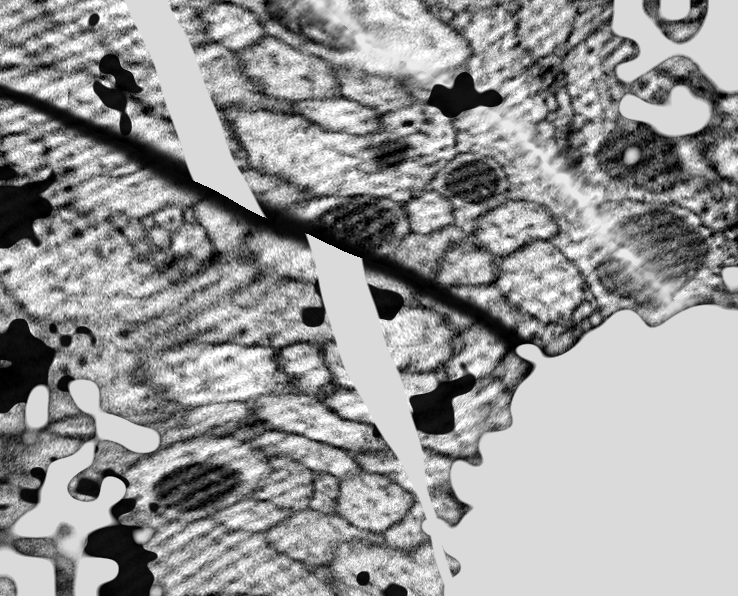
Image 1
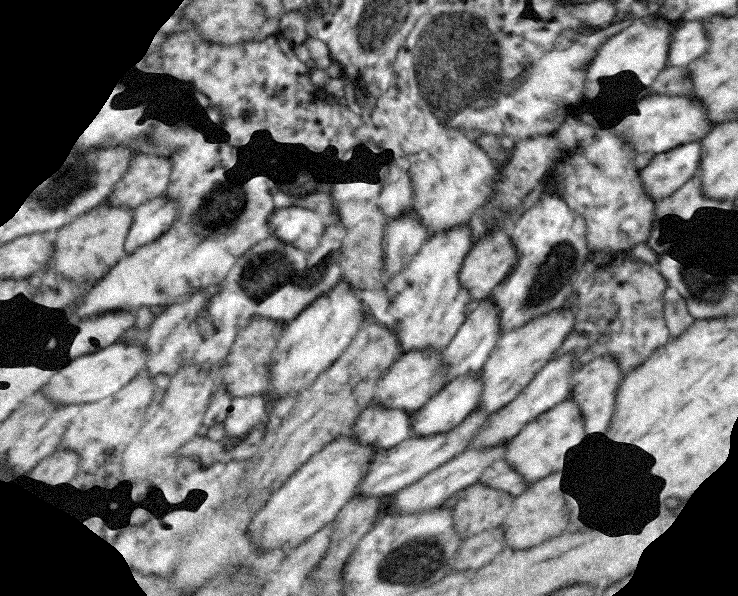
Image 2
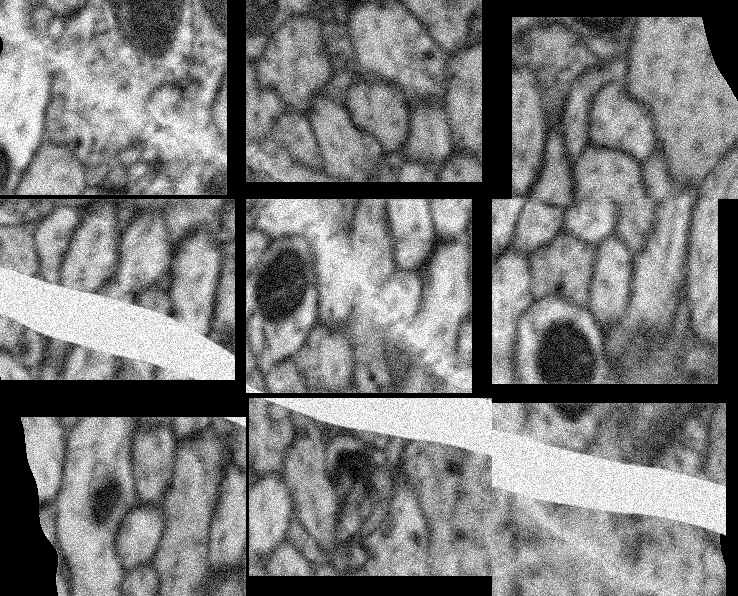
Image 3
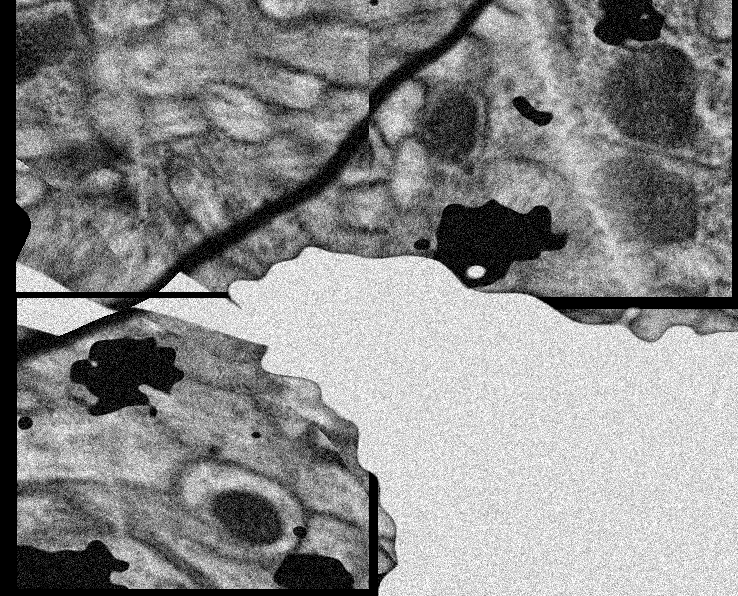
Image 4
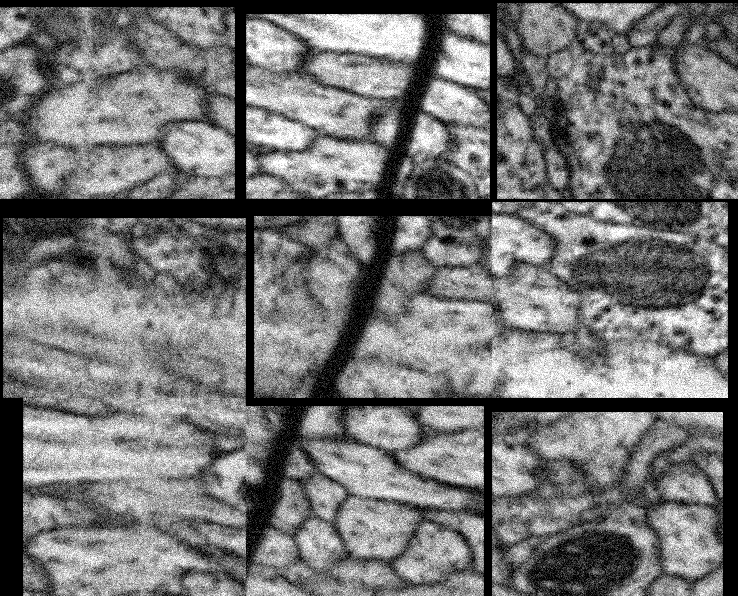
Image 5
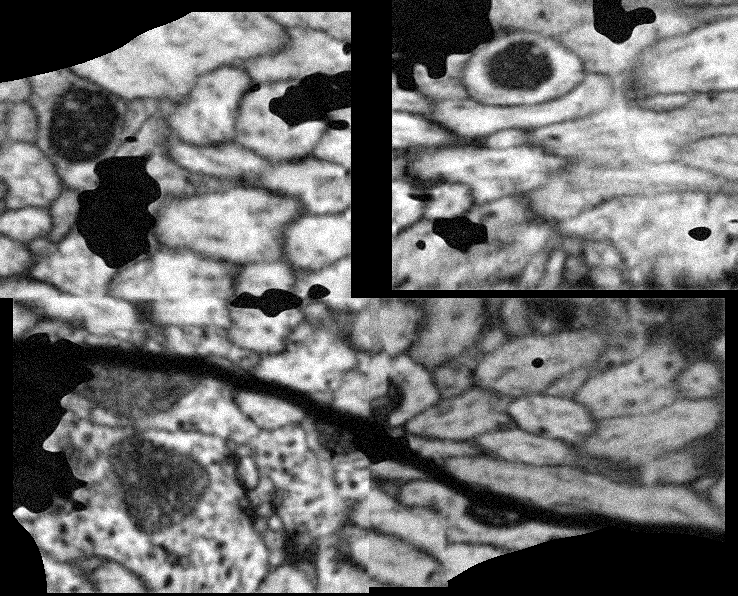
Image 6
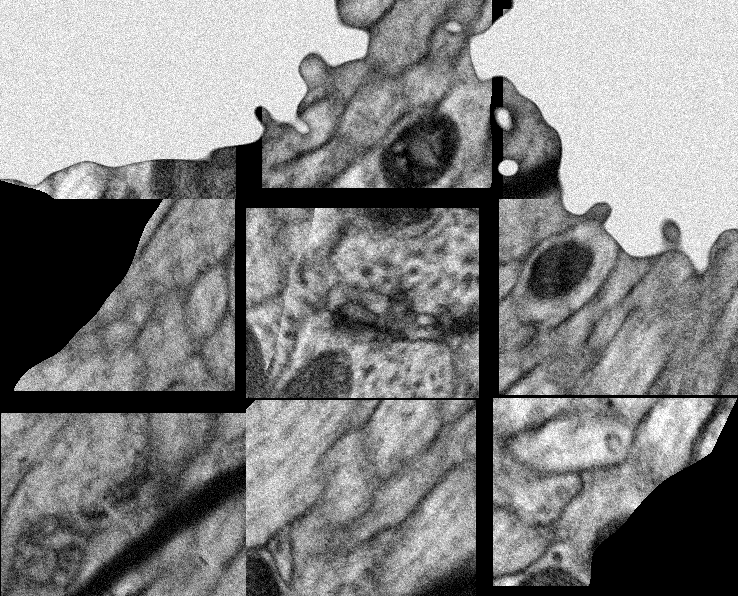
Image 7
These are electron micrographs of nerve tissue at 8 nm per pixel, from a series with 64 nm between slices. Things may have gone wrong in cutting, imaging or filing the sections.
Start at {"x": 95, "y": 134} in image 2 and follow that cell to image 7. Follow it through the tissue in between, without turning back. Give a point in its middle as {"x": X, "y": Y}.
{"x": 568, "y": 444}

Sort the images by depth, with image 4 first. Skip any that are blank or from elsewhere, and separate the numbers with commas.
4, 5, 3, 6, 7, 1, 2

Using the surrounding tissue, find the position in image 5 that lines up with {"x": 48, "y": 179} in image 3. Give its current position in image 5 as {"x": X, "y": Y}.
{"x": 541, "y": 22}

